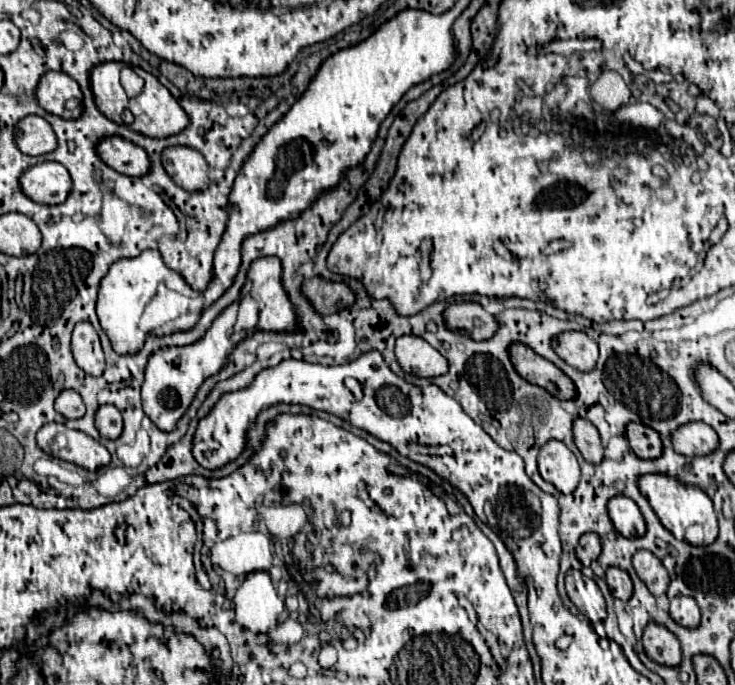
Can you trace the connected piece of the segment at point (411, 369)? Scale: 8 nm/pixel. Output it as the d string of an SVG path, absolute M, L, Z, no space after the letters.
M416 335L396 339L396 359L406 373L418 377L438 377L448 371L448 361L430 343Z

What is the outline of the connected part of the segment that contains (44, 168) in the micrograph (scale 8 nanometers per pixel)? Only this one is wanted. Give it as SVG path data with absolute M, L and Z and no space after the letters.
M44 161L28 169L22 175L20 185L32 201L44 205L60 205L72 191L72 177L64 165Z

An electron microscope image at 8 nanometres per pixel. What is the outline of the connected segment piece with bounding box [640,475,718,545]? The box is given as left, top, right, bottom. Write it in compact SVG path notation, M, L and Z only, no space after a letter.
M642 475L640 477L640 491L650 501L652 509L656 511L662 525L668 531L672 531L672 535L676 539L684 539L686 527L692 523L700 523L704 527L704 545L714 543L714 539L718 537L718 519L714 513L714 505L702 489L684 485L684 483L680 483L668 475Z

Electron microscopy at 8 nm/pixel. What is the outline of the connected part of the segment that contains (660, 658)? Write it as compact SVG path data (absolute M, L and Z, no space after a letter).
M650 623L644 629L644 653L648 659L652 659L658 665L668 665L668 667L678 667L682 661L682 649L674 633L670 633L666 627Z

